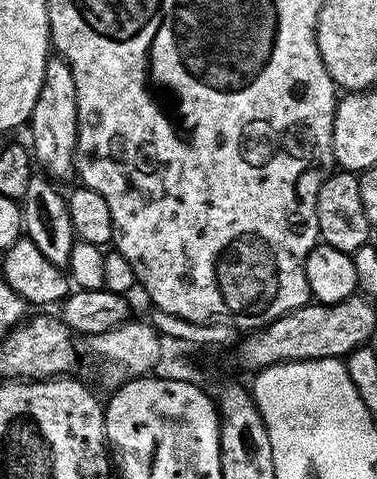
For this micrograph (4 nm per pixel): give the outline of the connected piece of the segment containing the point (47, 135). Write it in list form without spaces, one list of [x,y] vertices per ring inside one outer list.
[[[51,56],[45,61],[43,86],[39,90],[39,98],[36,99],[35,106],[29,119],[31,126],[31,152],[34,159],[41,165],[45,164],[44,171],[55,180],[57,178],[67,178],[75,170],[76,151],[78,138],[78,100],[75,93],[74,74],[71,73],[70,66],[60,56]]]

